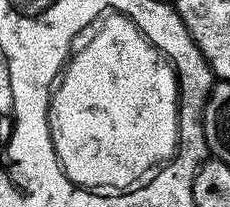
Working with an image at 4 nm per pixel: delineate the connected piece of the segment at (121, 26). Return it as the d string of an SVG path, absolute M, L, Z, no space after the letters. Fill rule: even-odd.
M106 16L96 29L97 34L70 56L51 94L49 130L59 163L77 186L128 191L152 177L177 152L177 72L130 17Z

